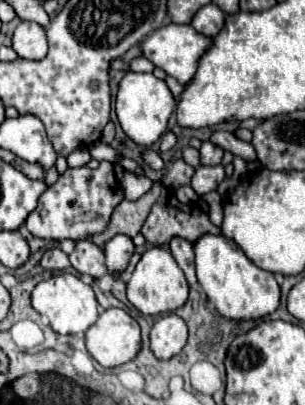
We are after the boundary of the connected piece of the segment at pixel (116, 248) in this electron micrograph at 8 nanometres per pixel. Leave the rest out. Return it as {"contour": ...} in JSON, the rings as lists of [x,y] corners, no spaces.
{"contour":[[[115,235],[111,237],[107,243],[105,243],[105,257],[107,257],[107,267],[113,271],[113,273],[121,273],[127,263],[129,263],[129,257],[133,255],[133,241],[127,237],[127,235]]]}

